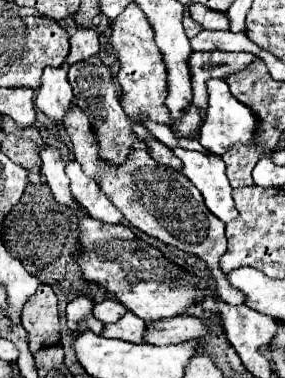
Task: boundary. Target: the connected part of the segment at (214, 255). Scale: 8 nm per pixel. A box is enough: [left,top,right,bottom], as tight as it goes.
[63,104,245,304]

